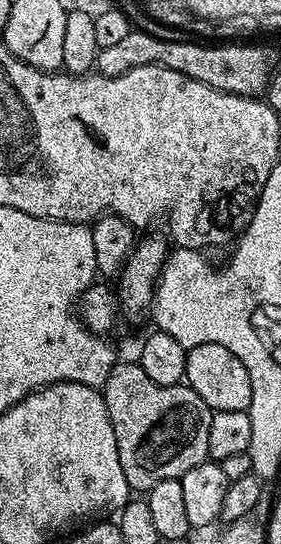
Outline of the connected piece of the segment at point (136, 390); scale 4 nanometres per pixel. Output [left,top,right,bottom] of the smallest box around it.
[100,361,215,492]

